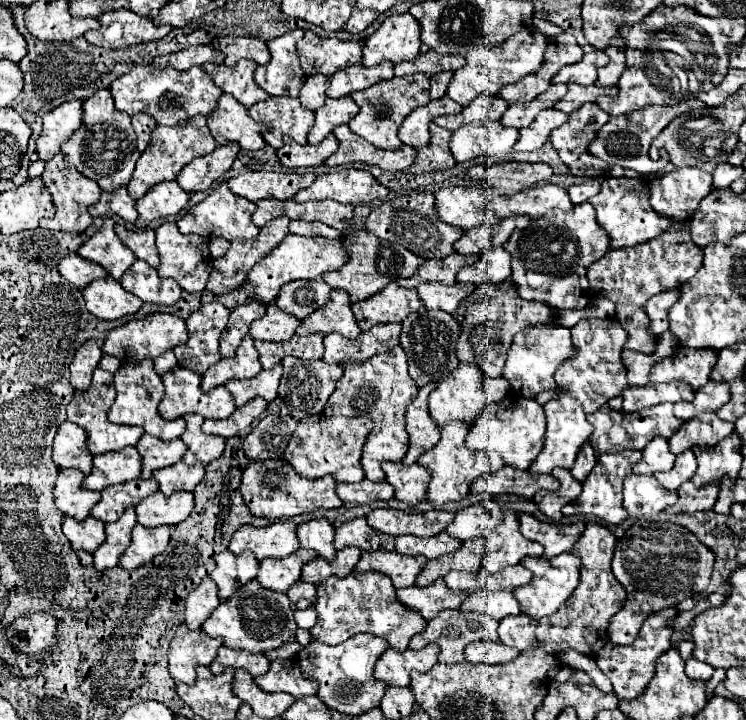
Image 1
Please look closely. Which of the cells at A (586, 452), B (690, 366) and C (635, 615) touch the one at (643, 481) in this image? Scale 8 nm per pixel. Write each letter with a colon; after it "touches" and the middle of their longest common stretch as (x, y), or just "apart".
A: apart
B: apart
C: touches (644, 520)

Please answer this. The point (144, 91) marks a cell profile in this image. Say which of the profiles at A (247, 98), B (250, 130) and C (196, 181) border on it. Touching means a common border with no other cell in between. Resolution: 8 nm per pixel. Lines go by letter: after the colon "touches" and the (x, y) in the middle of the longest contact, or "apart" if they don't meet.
A: touches (211, 80)
B: touches (215, 106)
C: apart

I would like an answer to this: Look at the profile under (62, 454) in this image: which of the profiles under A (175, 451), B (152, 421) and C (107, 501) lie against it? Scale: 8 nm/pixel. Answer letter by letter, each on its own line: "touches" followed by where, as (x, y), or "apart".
A: apart
B: apart
C: apart

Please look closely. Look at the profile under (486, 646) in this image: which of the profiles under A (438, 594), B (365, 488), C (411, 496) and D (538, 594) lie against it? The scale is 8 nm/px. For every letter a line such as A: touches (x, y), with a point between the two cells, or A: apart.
A: apart
B: apart
C: apart
D: apart

